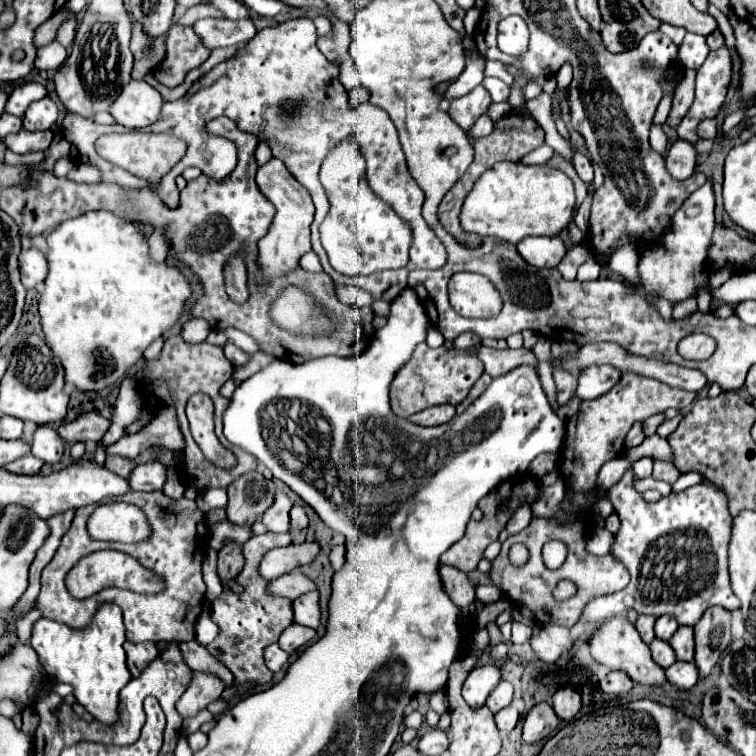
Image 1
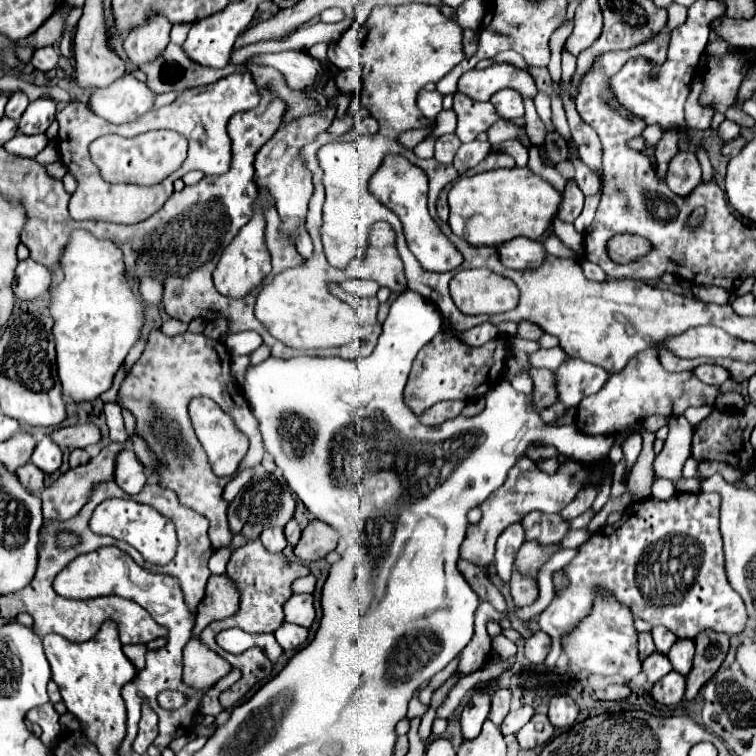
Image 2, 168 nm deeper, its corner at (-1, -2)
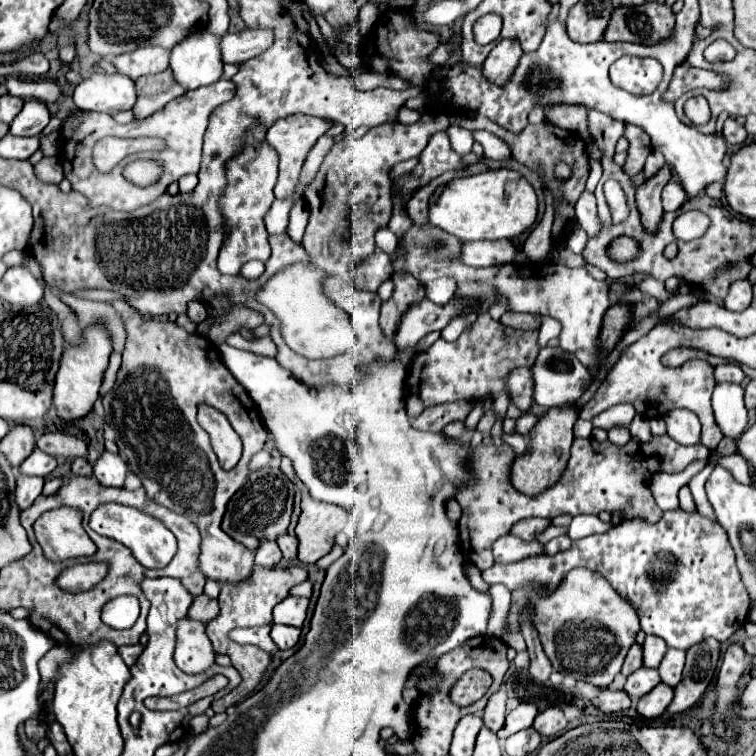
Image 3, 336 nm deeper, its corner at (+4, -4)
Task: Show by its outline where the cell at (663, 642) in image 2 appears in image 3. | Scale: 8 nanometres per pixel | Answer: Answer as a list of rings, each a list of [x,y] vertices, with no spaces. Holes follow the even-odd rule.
[[[647,636],[643,642],[643,666],[657,668],[667,652],[667,644],[659,636]]]

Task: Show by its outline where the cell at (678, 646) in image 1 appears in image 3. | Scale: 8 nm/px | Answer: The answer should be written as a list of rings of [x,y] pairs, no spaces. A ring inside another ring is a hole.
[[[669,648],[657,670],[661,674],[661,680],[665,684],[669,684],[669,686],[675,688],[679,684],[679,680],[681,680],[683,666],[685,666],[685,652],[679,652],[675,648]]]

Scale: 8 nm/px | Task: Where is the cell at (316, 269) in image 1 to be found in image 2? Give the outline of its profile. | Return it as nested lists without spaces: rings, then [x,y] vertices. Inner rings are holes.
[[[304,224],[298,226],[298,242],[296,242],[296,248],[298,248],[298,252],[304,258],[308,258],[312,254],[312,240],[310,240],[310,234],[308,234],[308,230],[306,230]]]

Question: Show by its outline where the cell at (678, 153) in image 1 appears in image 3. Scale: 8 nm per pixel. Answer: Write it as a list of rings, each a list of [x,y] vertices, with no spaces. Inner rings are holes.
[[[671,178],[669,184],[663,188],[663,208],[665,208],[665,212],[675,212],[677,208],[683,206],[685,200],[687,200],[687,194],[685,194],[681,182],[677,178]]]

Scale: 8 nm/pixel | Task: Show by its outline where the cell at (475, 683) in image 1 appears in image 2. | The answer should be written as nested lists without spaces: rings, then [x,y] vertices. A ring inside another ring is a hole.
[[[476,692],[460,718],[462,740],[472,740],[480,734],[482,724],[488,718],[488,710],[490,710],[490,696],[486,692]]]

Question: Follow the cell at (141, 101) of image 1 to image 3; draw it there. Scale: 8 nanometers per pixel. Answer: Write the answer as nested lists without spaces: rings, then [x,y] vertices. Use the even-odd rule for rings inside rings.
[[[91,74],[85,78],[73,94],[75,106],[91,112],[117,114],[131,110],[137,102],[135,82],[121,74]]]

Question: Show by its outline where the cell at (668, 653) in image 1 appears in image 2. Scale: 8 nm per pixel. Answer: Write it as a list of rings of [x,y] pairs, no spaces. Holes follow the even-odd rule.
[[[660,652],[650,654],[650,656],[642,662],[642,672],[646,674],[646,680],[648,680],[650,684],[654,684],[654,682],[658,682],[660,678],[664,678],[670,670],[672,670],[670,660],[668,660],[664,654],[660,654]]]

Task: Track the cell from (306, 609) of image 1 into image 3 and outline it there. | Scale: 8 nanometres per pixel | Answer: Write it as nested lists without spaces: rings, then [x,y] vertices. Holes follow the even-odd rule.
[[[287,596],[283,602],[279,602],[273,608],[273,622],[275,624],[285,624],[285,626],[295,626],[301,628],[305,622],[307,614],[307,598],[297,598],[297,596]]]

